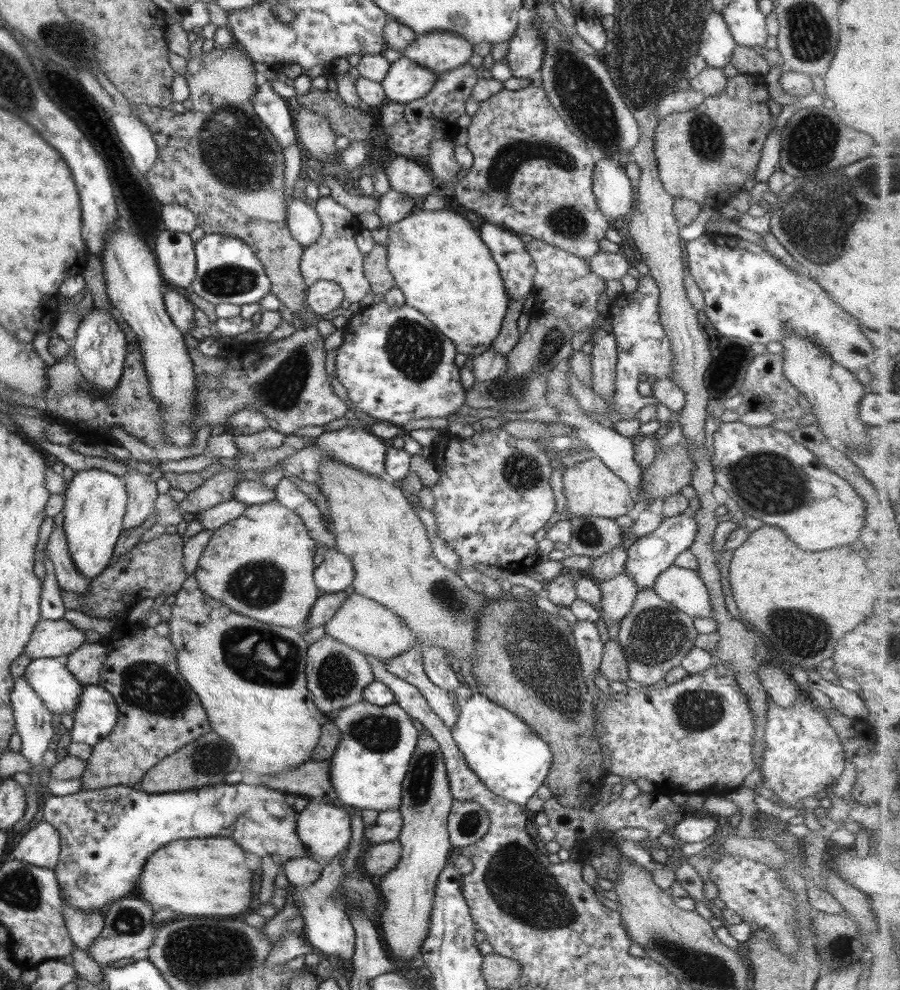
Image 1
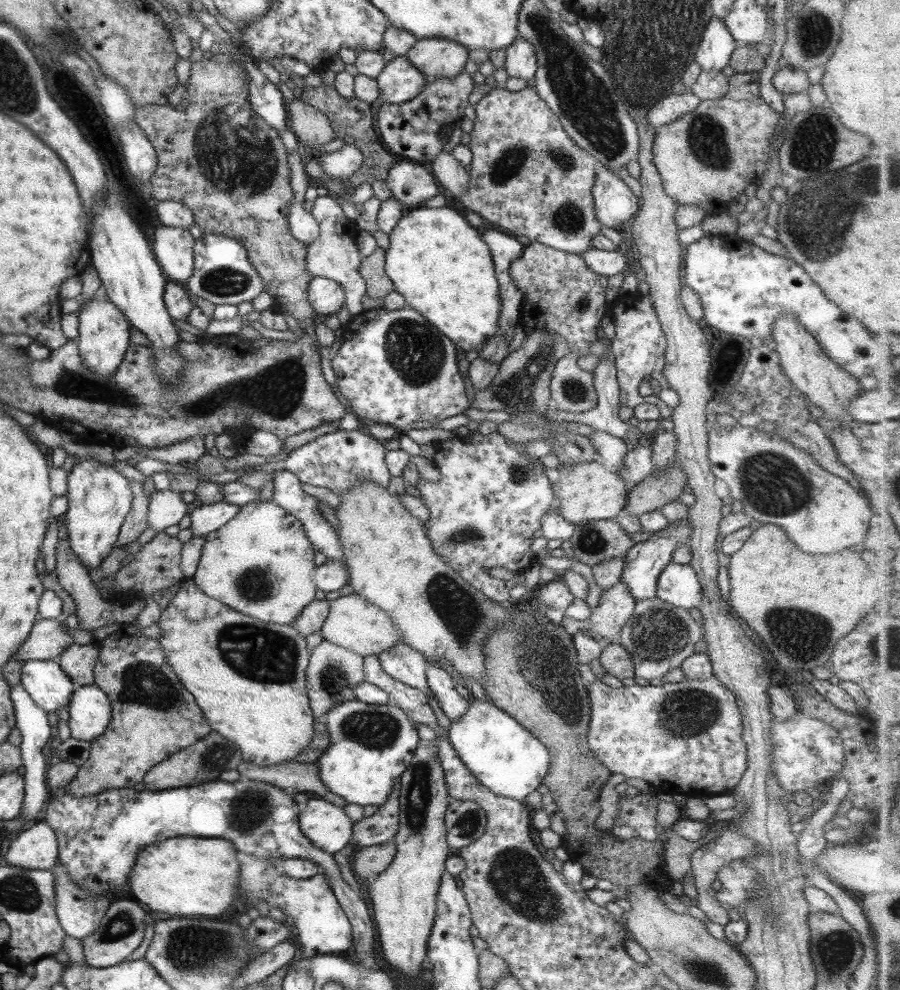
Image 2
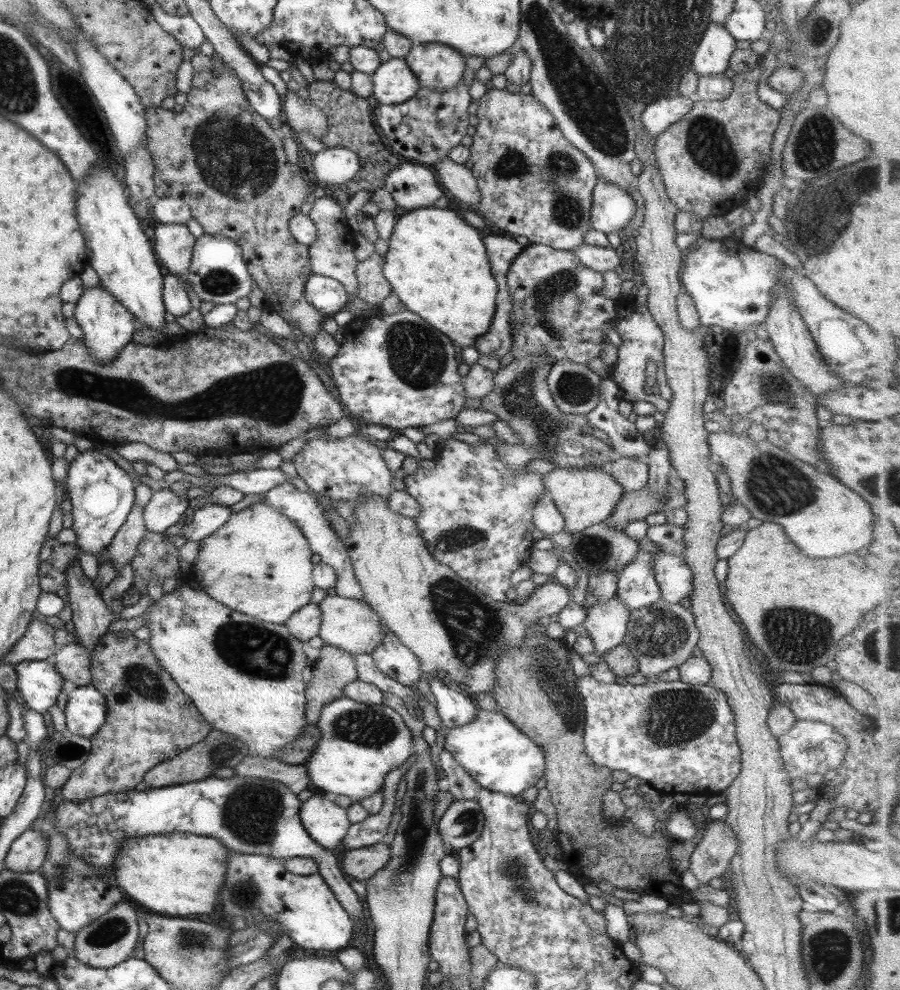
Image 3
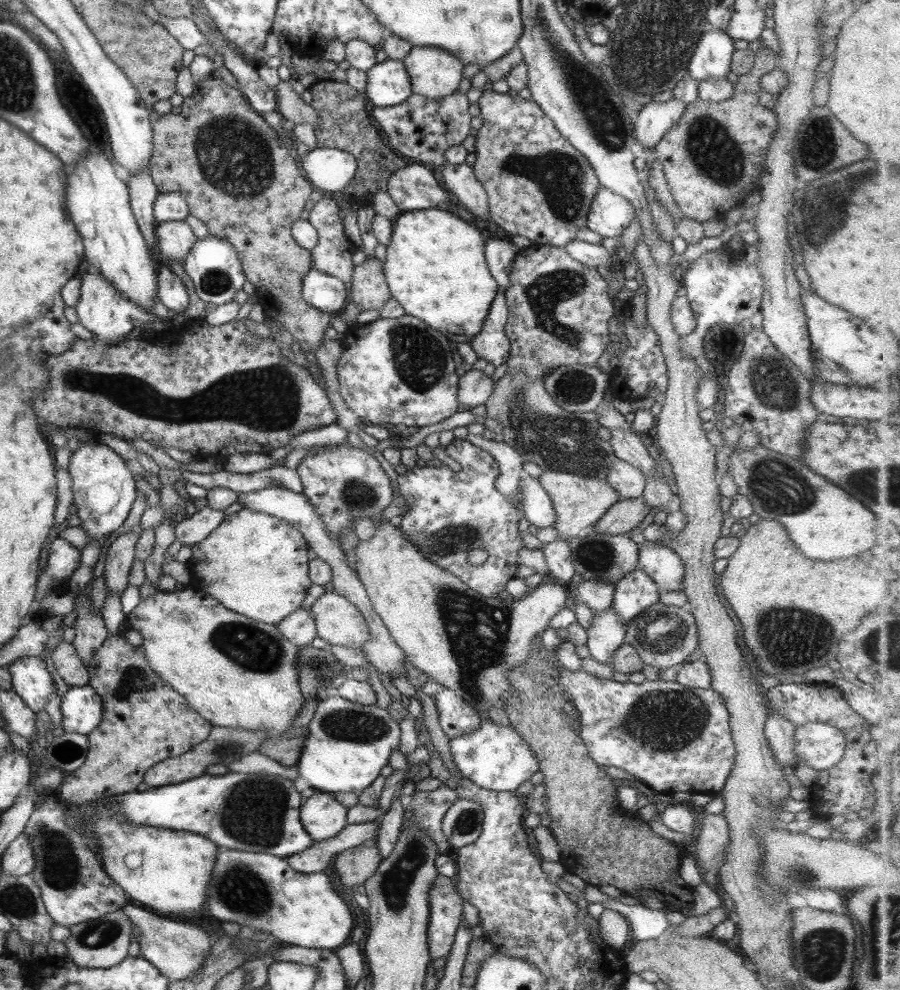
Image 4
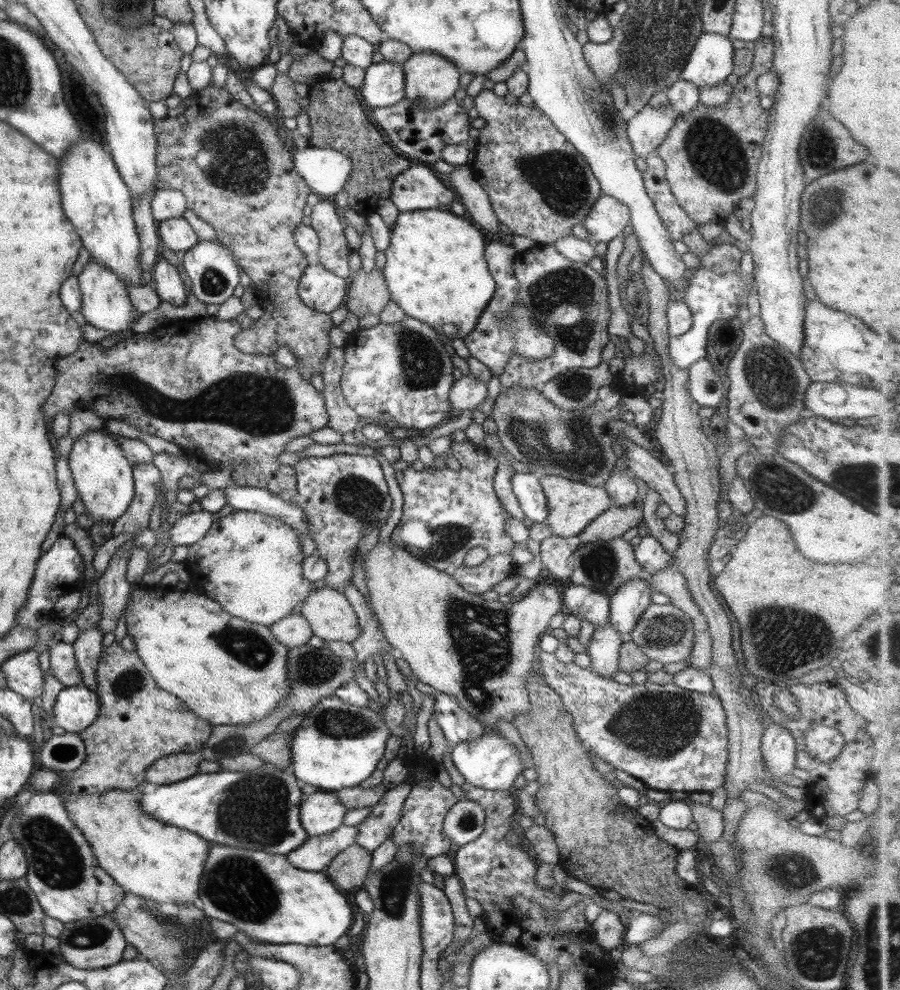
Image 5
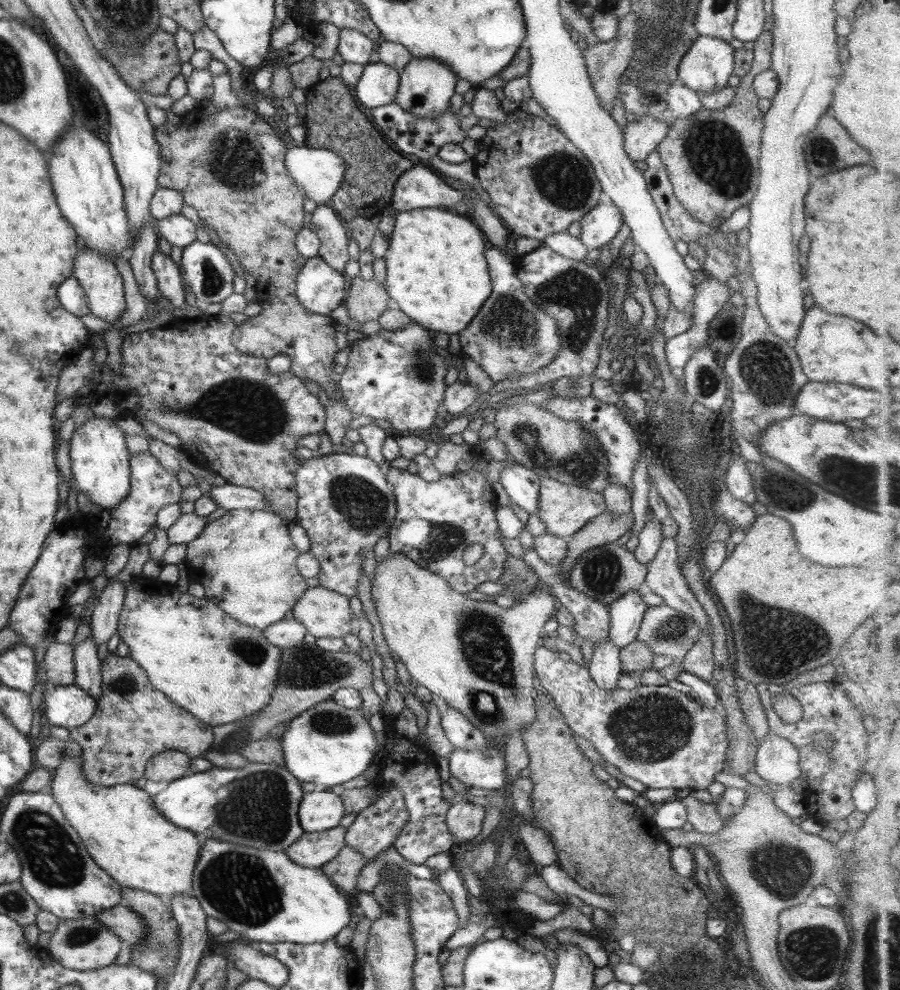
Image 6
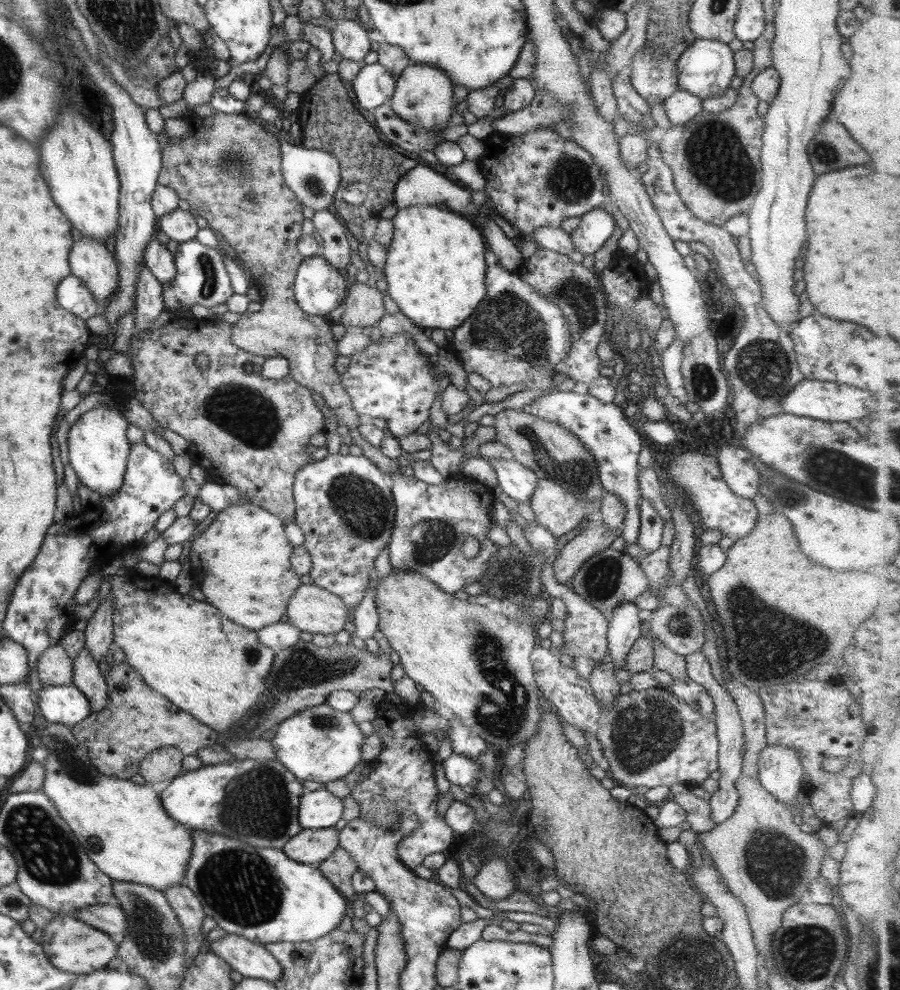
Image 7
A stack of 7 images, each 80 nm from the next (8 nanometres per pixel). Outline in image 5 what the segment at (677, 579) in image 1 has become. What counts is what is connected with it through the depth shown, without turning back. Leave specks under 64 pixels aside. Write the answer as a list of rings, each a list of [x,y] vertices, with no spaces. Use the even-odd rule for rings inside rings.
[[[646,535],[634,547],[635,561],[641,566],[641,577],[648,579],[653,574],[659,574],[669,564],[674,564],[674,557],[669,557],[655,537]]]

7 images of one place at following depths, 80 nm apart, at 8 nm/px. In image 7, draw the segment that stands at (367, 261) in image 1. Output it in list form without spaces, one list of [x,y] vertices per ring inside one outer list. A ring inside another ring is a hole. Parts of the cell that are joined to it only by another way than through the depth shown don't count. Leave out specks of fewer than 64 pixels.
[[[355,281],[342,303],[345,304],[345,310],[340,315],[338,324],[344,328],[353,326],[366,331],[384,315],[383,299],[375,286],[368,287]]]

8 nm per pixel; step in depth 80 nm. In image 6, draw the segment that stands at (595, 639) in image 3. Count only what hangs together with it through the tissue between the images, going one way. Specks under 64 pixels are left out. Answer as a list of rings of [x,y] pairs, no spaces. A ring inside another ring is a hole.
[[[608,637],[593,646],[588,673],[595,685],[607,692],[617,687],[617,678],[621,674],[618,654],[618,648]]]

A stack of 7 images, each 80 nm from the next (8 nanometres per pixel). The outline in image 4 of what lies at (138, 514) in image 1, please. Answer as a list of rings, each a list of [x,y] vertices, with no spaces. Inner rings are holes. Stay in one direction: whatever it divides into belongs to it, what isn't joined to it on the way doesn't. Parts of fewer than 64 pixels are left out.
[[[140,525],[131,527],[109,545],[102,573],[107,593],[121,595],[128,586],[128,575],[134,562],[134,544],[140,530]]]

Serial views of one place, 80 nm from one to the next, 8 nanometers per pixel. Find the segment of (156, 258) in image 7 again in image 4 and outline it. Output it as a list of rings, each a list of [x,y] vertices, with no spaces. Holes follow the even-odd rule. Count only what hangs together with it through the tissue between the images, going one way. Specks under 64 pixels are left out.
[[[163,262],[156,268],[156,296],[171,315],[183,312],[188,303],[185,286]]]

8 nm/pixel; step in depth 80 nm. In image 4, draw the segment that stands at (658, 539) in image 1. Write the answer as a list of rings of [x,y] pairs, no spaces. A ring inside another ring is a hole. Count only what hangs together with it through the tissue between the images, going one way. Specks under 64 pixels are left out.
[[[639,568],[617,581],[613,589],[611,609],[626,626],[639,618],[648,606],[659,603],[657,586]]]

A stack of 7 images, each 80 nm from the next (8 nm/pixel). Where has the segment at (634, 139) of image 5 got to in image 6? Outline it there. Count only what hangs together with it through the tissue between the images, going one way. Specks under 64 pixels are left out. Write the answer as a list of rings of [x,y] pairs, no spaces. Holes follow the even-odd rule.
[[[649,114],[639,118],[629,118],[623,128],[623,149],[632,162],[646,161],[656,151],[657,144],[666,136],[667,123],[657,121]]]

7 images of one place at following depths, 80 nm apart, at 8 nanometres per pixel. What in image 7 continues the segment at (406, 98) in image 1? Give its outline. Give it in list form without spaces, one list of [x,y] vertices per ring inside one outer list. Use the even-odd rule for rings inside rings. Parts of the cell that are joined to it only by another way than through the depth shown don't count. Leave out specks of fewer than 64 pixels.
[[[372,63],[363,64],[350,85],[350,95],[356,104],[365,110],[373,110],[390,100],[395,81],[380,64]]]

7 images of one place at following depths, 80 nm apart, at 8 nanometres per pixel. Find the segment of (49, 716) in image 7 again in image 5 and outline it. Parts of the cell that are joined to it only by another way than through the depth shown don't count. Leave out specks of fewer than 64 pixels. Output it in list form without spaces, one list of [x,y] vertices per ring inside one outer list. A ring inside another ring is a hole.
[[[81,683],[77,686],[63,687],[55,696],[52,707],[53,724],[65,733],[76,733],[86,729],[96,719],[98,698]]]

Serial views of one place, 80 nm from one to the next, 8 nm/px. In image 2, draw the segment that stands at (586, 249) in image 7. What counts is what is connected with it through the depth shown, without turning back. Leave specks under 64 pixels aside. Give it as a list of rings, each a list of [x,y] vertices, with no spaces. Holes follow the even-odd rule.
[[[604,166],[595,173],[592,201],[599,225],[614,230],[628,226],[639,209],[638,198],[614,171]]]

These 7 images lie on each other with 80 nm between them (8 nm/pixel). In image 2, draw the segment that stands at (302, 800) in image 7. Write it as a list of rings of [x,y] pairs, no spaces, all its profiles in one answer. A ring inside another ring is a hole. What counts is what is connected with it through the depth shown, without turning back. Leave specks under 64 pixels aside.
[[[310,796],[303,811],[298,813],[298,823],[305,839],[327,854],[333,855],[350,843],[353,822],[343,813],[342,807],[335,806],[325,799]]]

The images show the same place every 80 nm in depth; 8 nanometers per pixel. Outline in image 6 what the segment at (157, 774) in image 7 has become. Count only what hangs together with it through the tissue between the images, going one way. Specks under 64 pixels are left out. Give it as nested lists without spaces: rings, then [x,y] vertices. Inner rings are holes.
[[[166,750],[149,757],[145,763],[143,777],[151,782],[168,781],[189,774],[190,758],[176,750]]]

